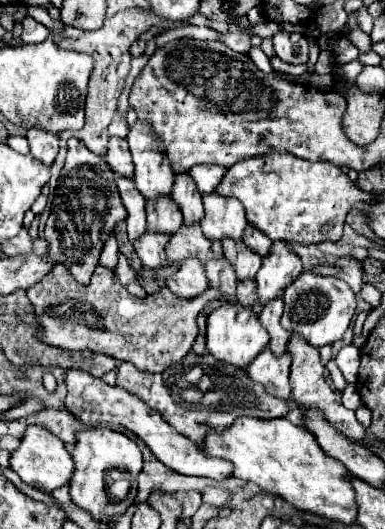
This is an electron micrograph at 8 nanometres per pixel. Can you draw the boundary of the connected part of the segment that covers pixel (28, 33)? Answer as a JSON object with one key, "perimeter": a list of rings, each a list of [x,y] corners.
{"perimeter":[[[30,16],[22,22],[22,26],[24,26],[24,32],[20,36],[22,44],[40,44],[48,36],[48,30],[42,24],[38,24],[34,18],[30,18]]]}

